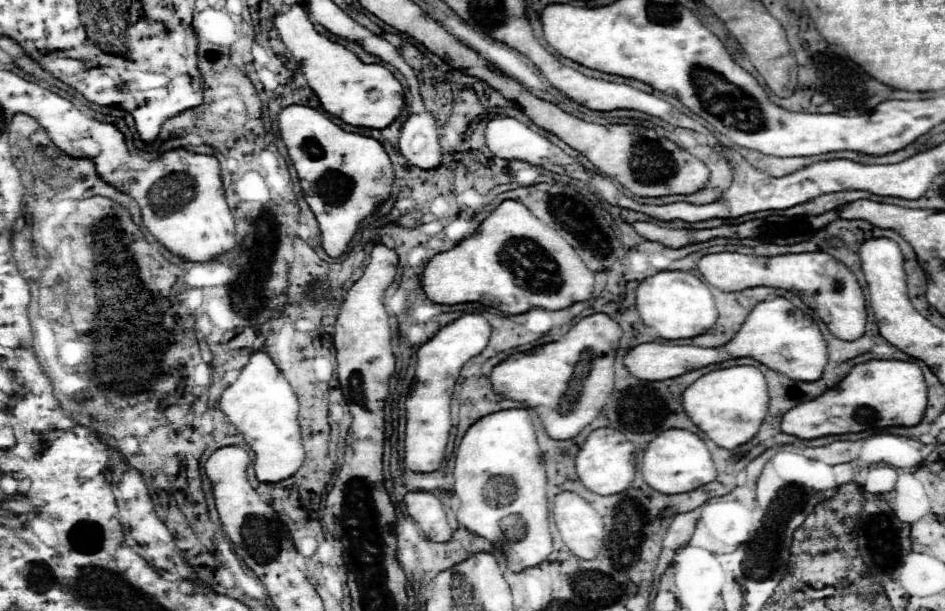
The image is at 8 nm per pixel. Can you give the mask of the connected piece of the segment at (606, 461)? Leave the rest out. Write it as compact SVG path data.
M613 427L591 431L585 445L577 453L577 475L581 483L597 495L613 495L625 491L635 477L635 467L635 445Z

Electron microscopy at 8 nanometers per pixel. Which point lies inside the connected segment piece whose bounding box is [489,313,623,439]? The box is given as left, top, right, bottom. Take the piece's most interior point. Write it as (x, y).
(568, 382)

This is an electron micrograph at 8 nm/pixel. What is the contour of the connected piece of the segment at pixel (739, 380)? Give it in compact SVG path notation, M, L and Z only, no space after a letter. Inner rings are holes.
M757 367L717 369L697 379L693 385L689 385L689 389L685 389L683 407L691 421L711 441L715 441L723 449L735 449L755 437L767 415L769 409L767 383Z

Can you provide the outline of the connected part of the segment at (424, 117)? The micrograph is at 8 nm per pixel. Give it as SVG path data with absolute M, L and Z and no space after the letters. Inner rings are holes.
M429 111L411 113L399 135L399 151L421 169L441 165L441 147L437 141L437 123Z

